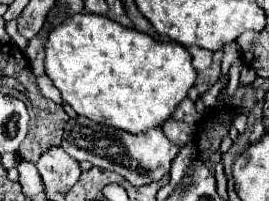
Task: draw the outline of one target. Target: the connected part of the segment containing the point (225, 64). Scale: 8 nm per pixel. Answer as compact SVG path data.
M232 43L229 45L226 45L223 49L224 55L221 63L221 72L224 74L228 73L228 70L232 63L240 58L240 53L236 50L236 43Z

